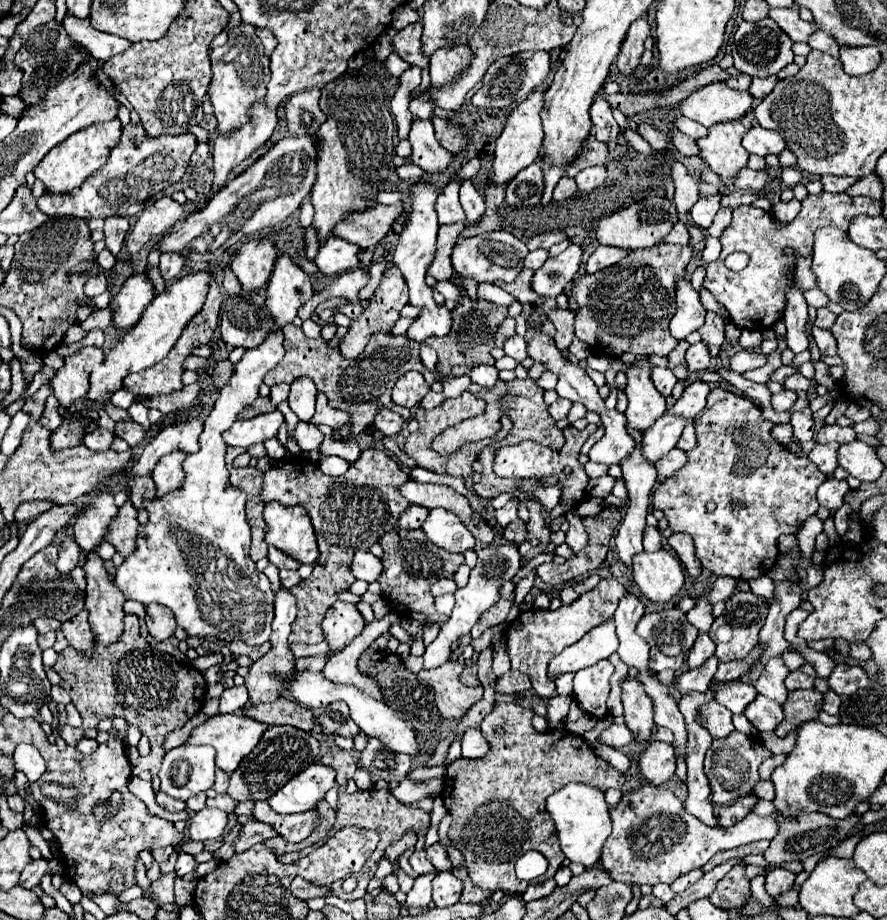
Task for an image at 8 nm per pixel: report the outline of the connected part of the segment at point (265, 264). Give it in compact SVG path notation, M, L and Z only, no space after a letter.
M256 239L246 243L230 263L232 273L242 283L242 289L248 293L260 291L272 273L276 261L276 249L270 239Z

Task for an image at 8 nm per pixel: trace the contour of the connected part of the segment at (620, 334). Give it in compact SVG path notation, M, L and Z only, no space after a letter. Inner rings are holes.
M658 245L656 249L640 249L636 253L628 253L624 261L602 269L594 275L584 275L576 283L572 291L572 299L580 305L576 313L576 337L590 345L592 351L608 357L620 357L622 353L634 353L634 355L658 355L666 357L674 347L676 339L668 333L668 323L672 315L676 313L676 283L684 279L686 267L692 259L692 249L686 245Z

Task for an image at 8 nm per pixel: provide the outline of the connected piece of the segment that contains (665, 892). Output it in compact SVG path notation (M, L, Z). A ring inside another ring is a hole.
M662 883L652 887L652 894L664 903L672 900L676 895L669 885Z

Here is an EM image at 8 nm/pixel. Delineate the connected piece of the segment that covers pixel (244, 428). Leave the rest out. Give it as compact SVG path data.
M280 411L258 415L256 419L236 421L228 431L224 431L224 441L230 447L248 449L254 443L264 443L266 439L276 439L280 425L284 423L284 415Z

